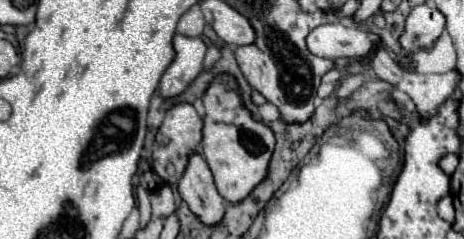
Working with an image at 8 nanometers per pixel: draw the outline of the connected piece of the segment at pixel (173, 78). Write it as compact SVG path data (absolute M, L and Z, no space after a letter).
M174 37L176 57L160 79L160 97L170 99L184 93L190 83L200 75L206 45L200 37Z

